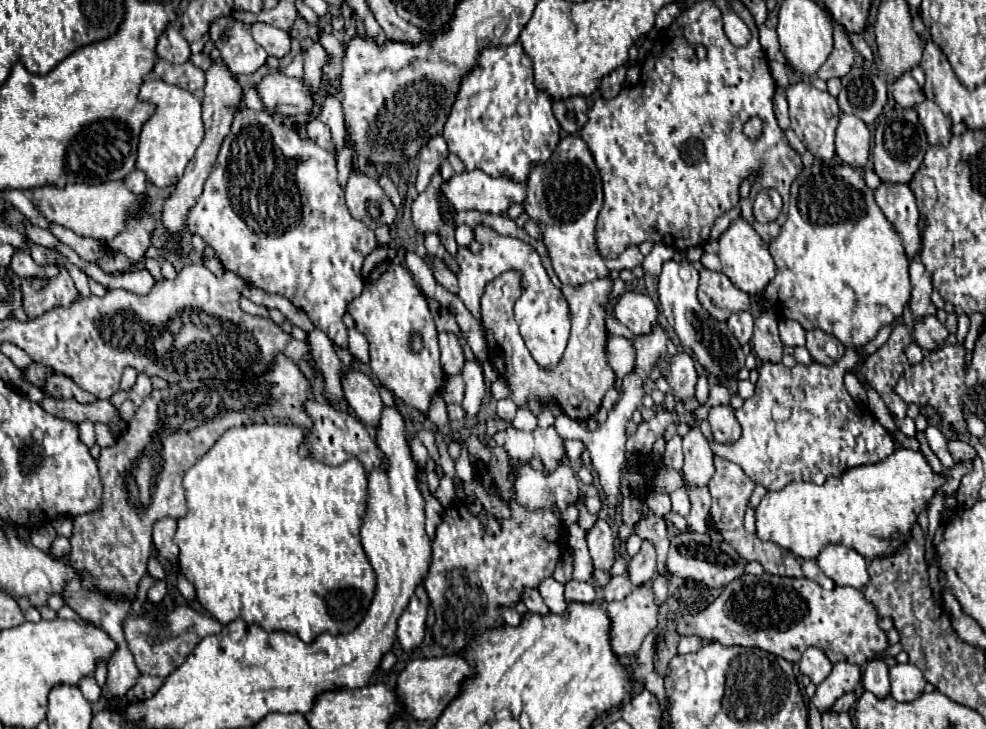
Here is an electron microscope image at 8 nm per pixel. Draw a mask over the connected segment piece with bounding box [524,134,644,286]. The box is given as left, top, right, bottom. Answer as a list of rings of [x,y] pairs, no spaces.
[[[568,134],[556,146],[548,162],[536,164],[526,182],[524,212],[542,232],[552,268],[562,284],[580,286],[608,276],[612,270],[632,270],[642,264],[644,256],[638,246],[626,248],[616,260],[604,260],[596,252],[596,216],[602,208],[602,182],[588,144],[578,134]]]

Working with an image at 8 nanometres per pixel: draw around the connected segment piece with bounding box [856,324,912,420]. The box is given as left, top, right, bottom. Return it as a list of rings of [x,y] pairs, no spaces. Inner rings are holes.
[[[898,324],[892,330],[888,342],[882,344],[856,370],[856,375],[861,382],[874,384],[872,388],[880,394],[880,398],[884,400],[884,404],[888,406],[888,410],[896,420],[904,420],[908,410],[908,404],[902,402],[902,398],[894,392],[894,386],[908,362],[904,350],[908,348],[910,342],[912,342],[910,330],[904,324]]]

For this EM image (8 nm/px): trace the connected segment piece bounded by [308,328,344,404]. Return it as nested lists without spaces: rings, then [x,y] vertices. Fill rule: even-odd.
[[[314,328],[308,334],[308,344],[312,350],[312,356],[324,376],[324,392],[332,404],[338,404],[342,398],[342,386],[340,386],[340,376],[344,372],[344,364],[338,358],[334,342],[318,328]]]

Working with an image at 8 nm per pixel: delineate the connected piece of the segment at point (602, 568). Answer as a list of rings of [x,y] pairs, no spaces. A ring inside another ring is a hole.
[[[598,520],[590,530],[588,530],[588,550],[590,558],[594,564],[592,570],[592,584],[604,588],[610,582],[610,568],[616,560],[616,546],[618,538],[614,530],[608,526],[606,520]]]

